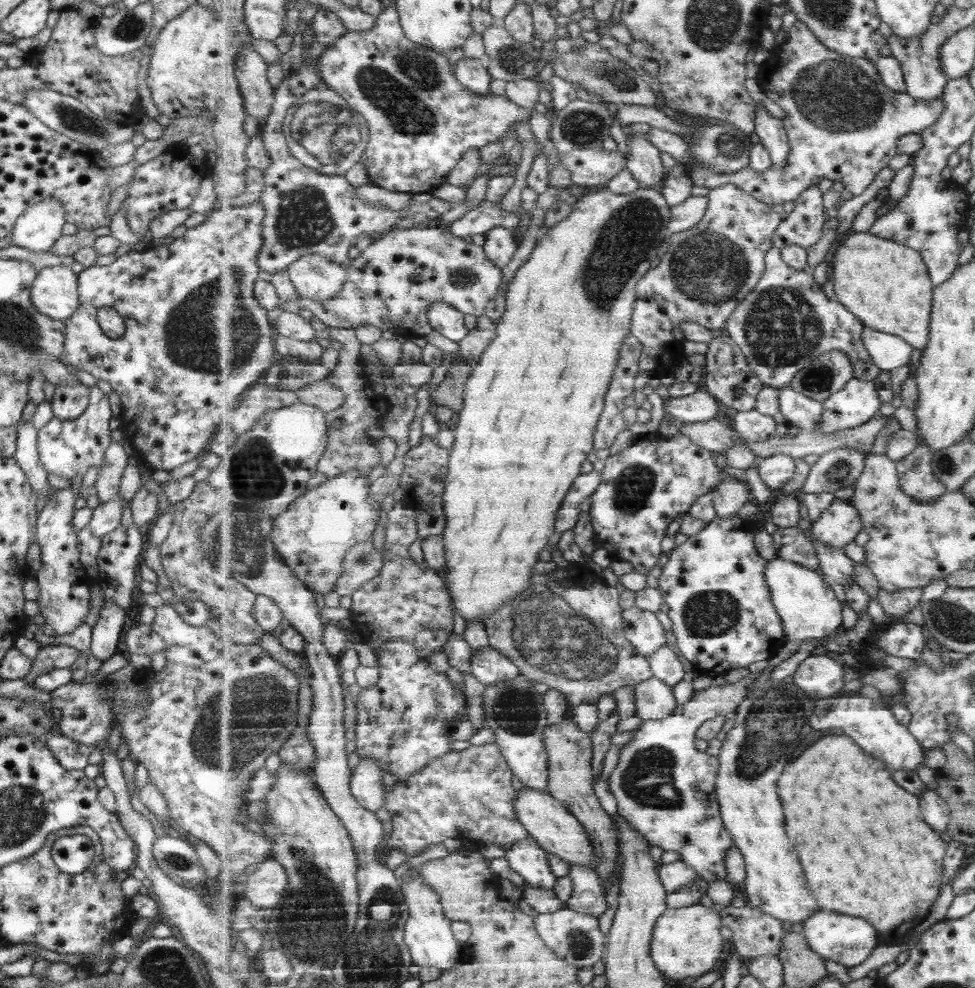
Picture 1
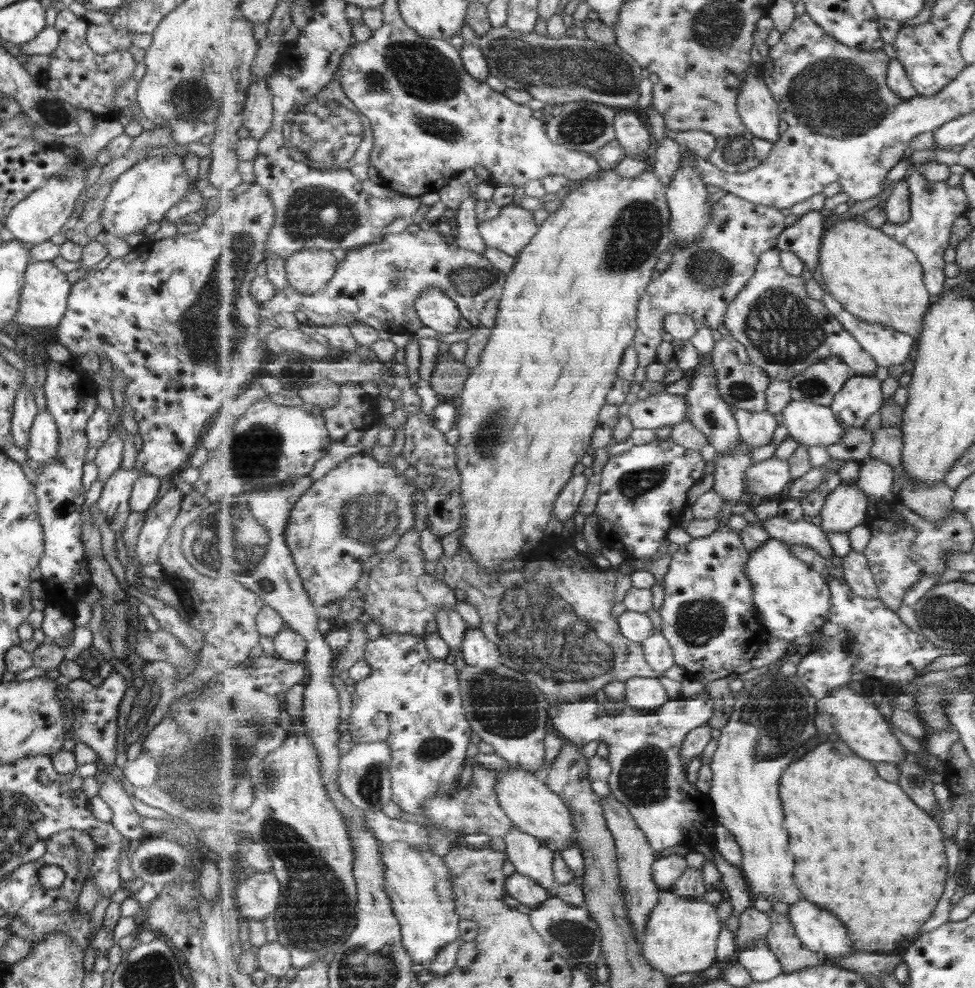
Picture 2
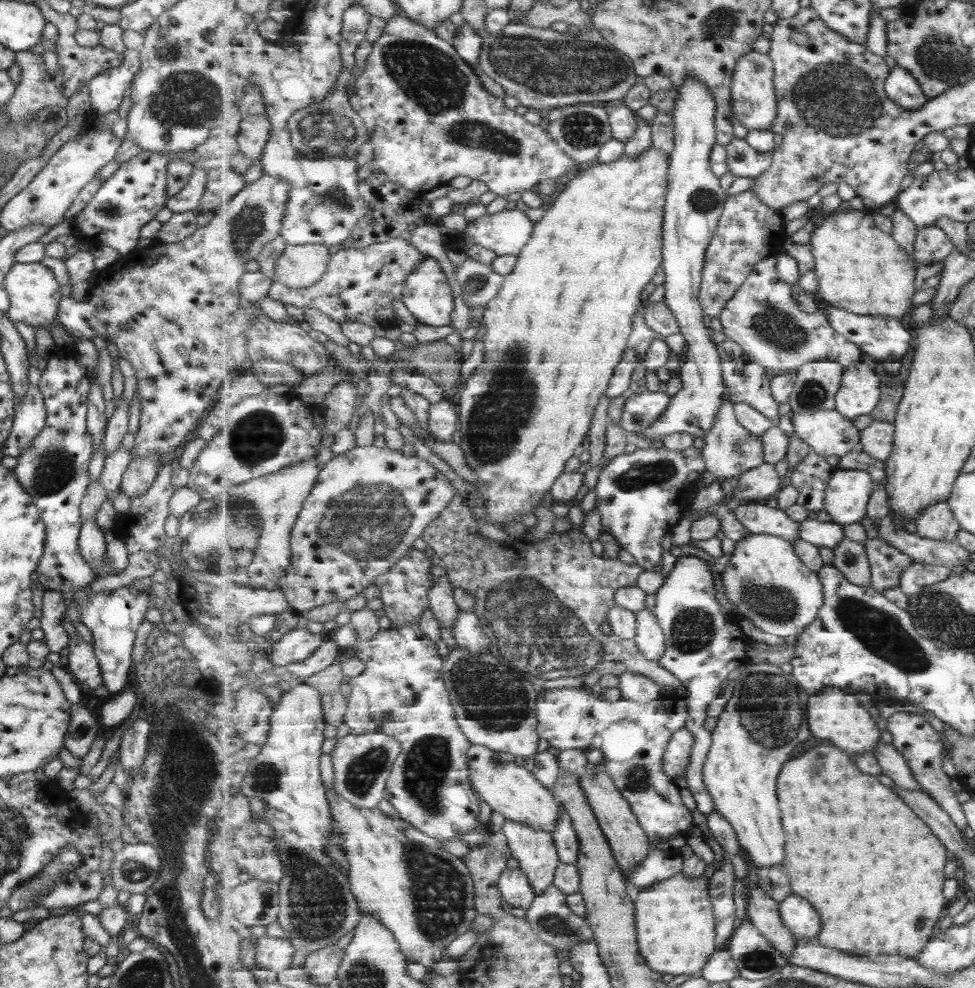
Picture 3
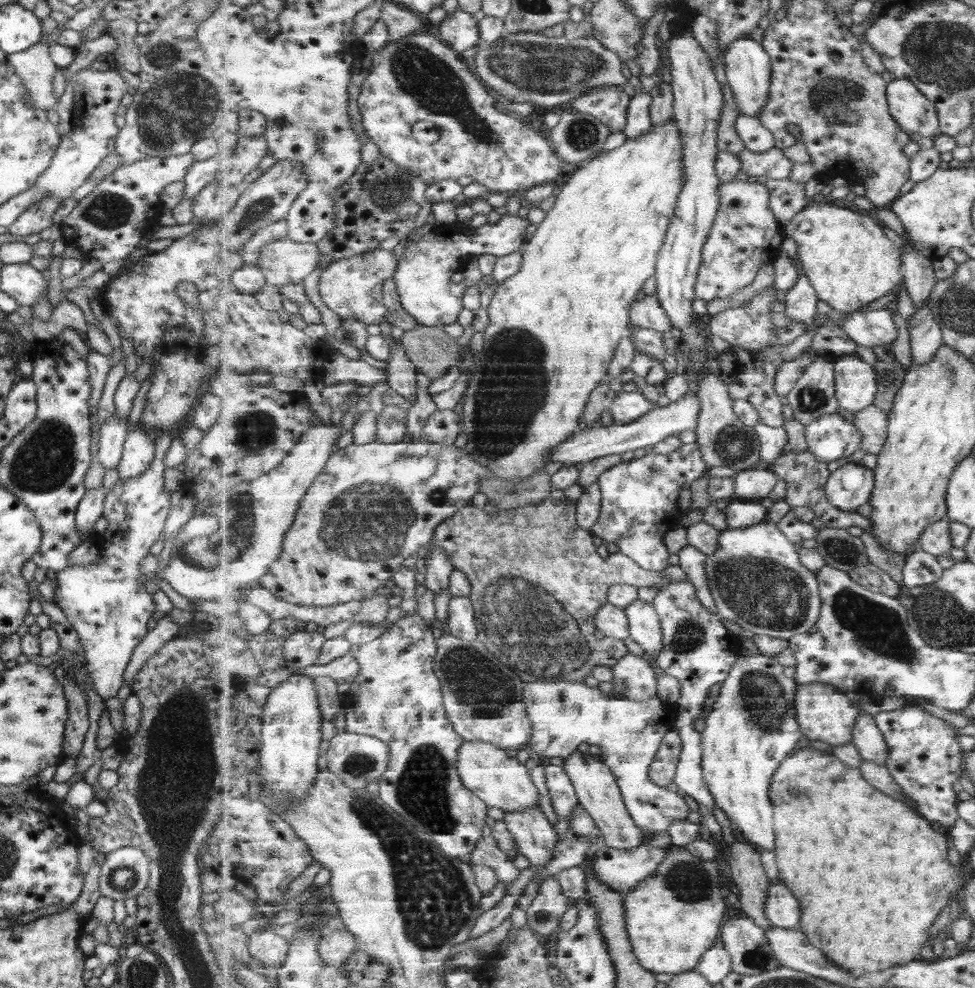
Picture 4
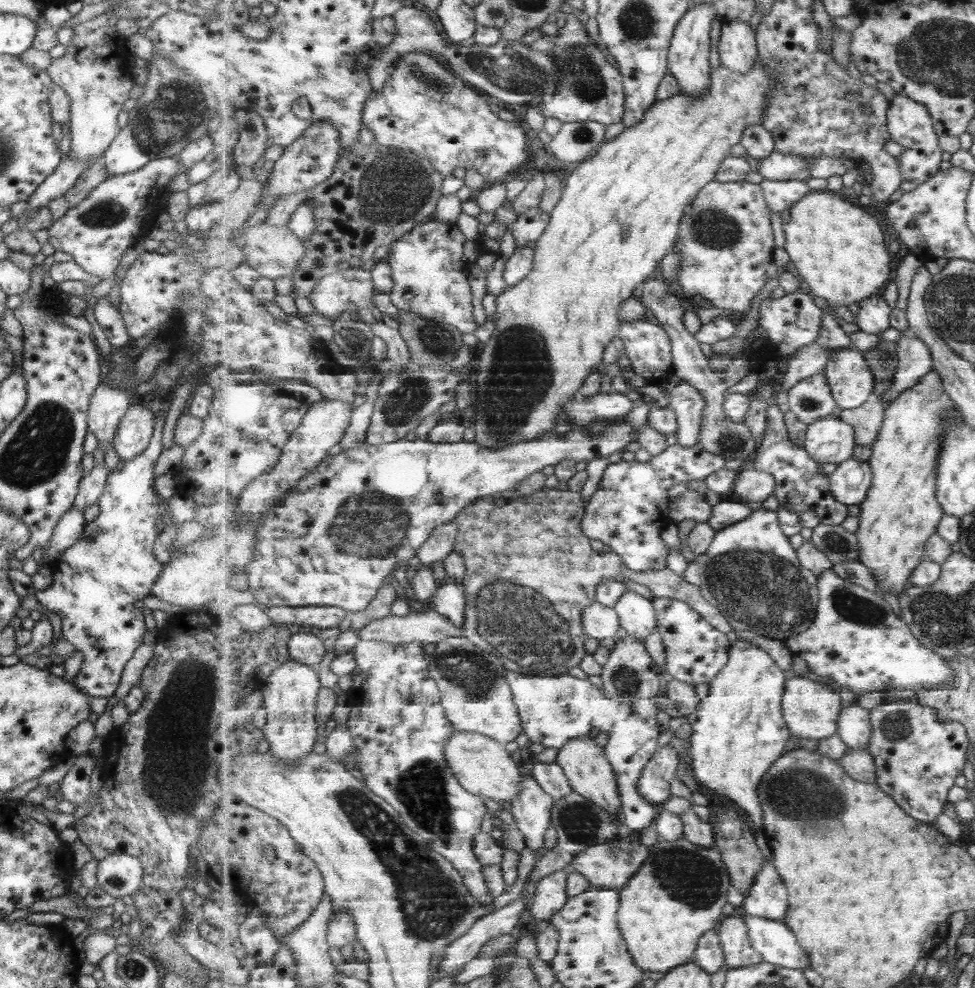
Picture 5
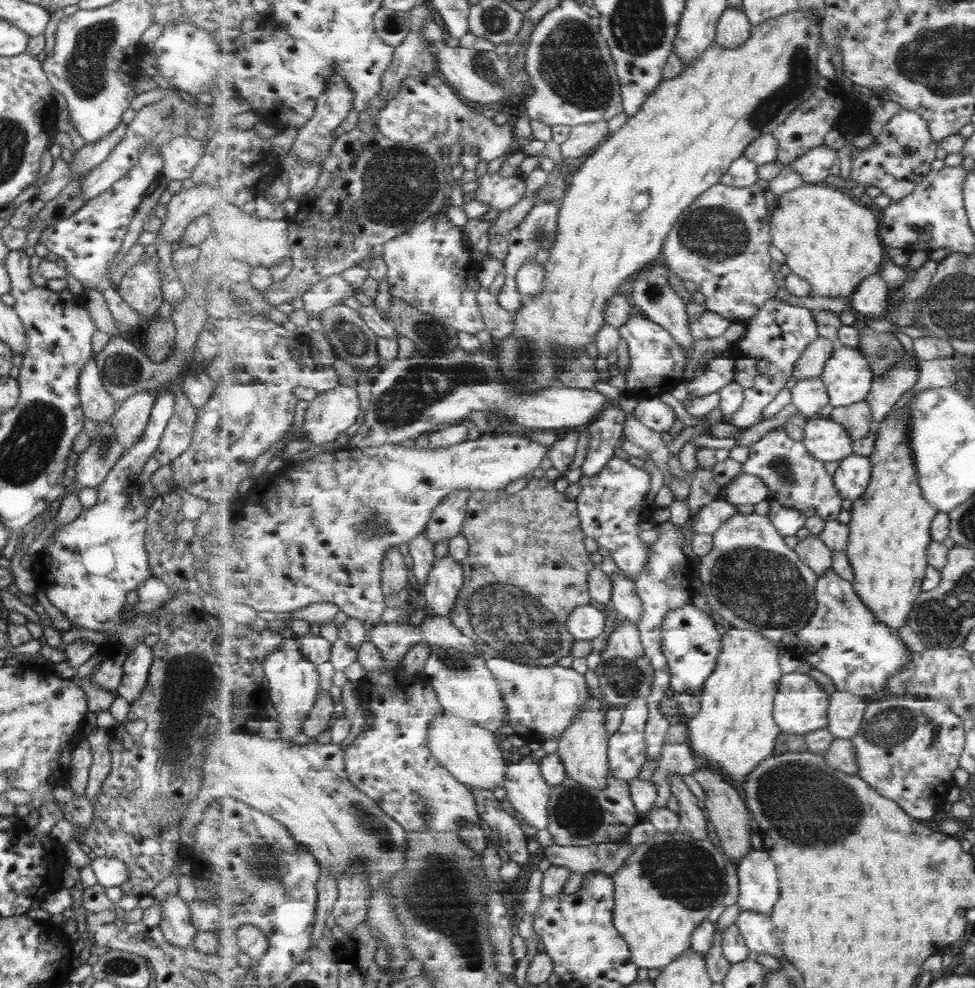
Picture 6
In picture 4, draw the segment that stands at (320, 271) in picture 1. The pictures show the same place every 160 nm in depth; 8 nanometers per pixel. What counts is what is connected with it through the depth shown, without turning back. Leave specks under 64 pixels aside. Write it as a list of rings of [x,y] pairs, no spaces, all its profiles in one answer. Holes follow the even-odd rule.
[[[287,236],[263,246],[259,268],[276,287],[297,284],[322,266],[321,257],[315,243],[295,242]]]

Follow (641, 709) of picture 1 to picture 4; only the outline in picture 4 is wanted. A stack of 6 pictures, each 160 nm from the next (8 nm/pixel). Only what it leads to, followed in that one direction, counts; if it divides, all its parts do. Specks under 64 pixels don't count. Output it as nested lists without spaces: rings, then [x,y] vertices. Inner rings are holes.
[[[629,654],[612,669],[612,695],[625,700],[645,702],[658,697],[658,675],[649,657]]]

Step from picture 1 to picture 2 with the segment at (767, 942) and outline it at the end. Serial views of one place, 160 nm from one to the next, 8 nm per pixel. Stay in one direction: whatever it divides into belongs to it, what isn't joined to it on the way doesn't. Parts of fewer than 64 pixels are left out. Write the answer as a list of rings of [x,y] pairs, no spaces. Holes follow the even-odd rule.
[[[753,905],[749,907],[739,916],[739,926],[734,933],[740,952],[747,950],[753,942],[759,942],[759,940],[765,942],[767,934],[771,932],[771,925],[772,922],[767,913],[756,910]]]

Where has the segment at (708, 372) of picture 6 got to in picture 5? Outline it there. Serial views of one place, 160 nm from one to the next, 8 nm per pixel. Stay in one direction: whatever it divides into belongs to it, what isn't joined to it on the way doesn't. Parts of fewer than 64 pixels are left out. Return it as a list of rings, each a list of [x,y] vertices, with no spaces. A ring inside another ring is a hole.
[[[682,381],[669,392],[669,406],[678,416],[677,442],[685,448],[699,444],[706,396],[692,384]]]

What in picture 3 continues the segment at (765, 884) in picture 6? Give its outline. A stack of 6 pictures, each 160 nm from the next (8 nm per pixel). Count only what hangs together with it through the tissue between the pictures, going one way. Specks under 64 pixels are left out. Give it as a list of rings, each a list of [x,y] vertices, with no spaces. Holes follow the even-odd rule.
[[[792,894],[779,903],[783,922],[797,938],[811,940],[821,932],[821,916],[809,900]]]

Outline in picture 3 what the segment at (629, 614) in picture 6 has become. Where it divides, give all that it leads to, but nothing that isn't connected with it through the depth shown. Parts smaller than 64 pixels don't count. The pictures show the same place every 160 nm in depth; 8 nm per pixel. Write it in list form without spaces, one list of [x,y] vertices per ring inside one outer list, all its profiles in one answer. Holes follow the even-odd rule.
[[[648,609],[636,612],[639,650],[652,661],[658,661],[666,651],[666,636],[654,612]]]

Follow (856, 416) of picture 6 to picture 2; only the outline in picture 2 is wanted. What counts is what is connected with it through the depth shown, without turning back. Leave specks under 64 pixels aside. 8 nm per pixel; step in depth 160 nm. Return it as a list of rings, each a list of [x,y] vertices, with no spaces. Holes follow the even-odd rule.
[[[883,427],[873,432],[874,445],[871,449],[871,457],[883,460],[883,463],[895,468],[903,464],[904,434],[899,427]]]

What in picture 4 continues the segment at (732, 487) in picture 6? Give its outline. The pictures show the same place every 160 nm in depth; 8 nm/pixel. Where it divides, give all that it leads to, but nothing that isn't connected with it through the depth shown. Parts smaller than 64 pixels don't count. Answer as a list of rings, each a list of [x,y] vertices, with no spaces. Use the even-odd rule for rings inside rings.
[[[743,470],[735,474],[737,498],[768,498],[777,484],[771,470]]]

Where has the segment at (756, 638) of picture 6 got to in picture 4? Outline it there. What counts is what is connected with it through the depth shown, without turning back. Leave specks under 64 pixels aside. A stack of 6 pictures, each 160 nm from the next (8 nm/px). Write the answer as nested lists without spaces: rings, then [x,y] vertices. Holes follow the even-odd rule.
[[[739,655],[727,680],[722,684],[720,694],[705,718],[706,727],[703,734],[703,770],[706,783],[716,800],[716,805],[734,822],[748,842],[759,850],[775,850],[775,808],[769,798],[771,783],[775,772],[785,758],[789,758],[796,750],[797,742],[801,742],[803,731],[796,719],[795,695],[798,681],[788,678],[783,672],[784,666],[772,656]]]

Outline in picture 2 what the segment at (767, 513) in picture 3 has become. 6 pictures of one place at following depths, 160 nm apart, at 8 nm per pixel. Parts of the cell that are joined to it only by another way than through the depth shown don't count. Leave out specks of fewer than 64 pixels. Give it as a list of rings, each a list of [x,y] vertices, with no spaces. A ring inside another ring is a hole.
[[[779,515],[767,518],[760,524],[771,535],[771,541],[805,544],[820,552],[827,560],[836,555],[826,532],[817,524],[810,522],[808,518],[794,522]]]

